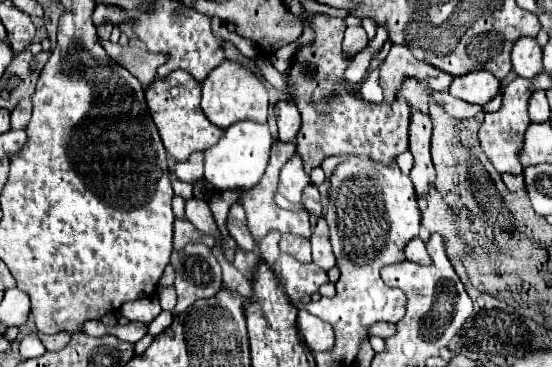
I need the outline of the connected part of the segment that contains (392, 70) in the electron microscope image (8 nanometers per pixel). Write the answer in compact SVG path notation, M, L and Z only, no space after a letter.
M396 45L390 49L388 57L382 63L380 83L382 83L384 91L396 93L402 85L402 79L406 79L406 77L428 81L434 91L448 91L450 81L452 81L452 75L448 75L432 65L426 65L424 61L418 61L410 53L410 49Z

